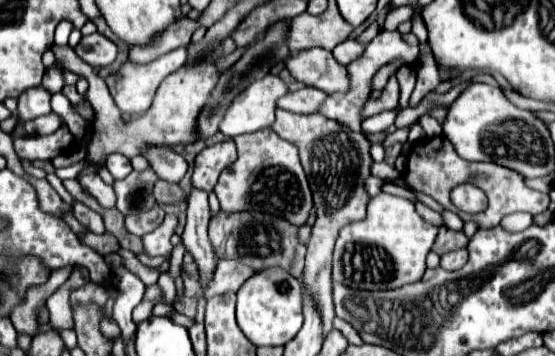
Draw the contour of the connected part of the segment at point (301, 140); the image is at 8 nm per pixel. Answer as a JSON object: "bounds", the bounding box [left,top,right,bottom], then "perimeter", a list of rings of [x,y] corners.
{"bounds":[272,110,372,334],"perimeter":[[[276,110],[276,124],[272,128],[278,132],[280,138],[292,142],[300,150],[300,162],[308,176],[310,190],[314,196],[314,208],[316,208],[316,222],[312,226],[312,234],[308,240],[308,254],[306,254],[306,266],[302,274],[302,284],[306,290],[312,290],[312,294],[318,300],[320,314],[324,320],[324,334],[332,330],[332,318],[334,304],[332,304],[332,280],[330,280],[330,266],[332,266],[332,248],[336,242],[336,236],[340,228],[344,228],[350,222],[362,220],[366,216],[368,206],[368,192],[364,188],[366,178],[370,176],[372,156],[370,156],[370,140],[362,132],[352,132],[344,124],[338,124],[336,120],[330,120],[322,114],[294,114],[286,110]]]}

